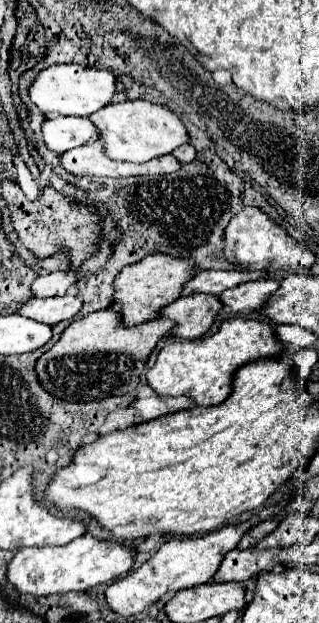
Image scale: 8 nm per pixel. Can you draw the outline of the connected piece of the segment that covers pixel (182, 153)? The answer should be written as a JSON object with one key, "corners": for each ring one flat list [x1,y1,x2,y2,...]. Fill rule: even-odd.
{"corners":[[183,144,173,152,175,158,179,158,179,162,193,162,195,160,195,148,191,144]]}

